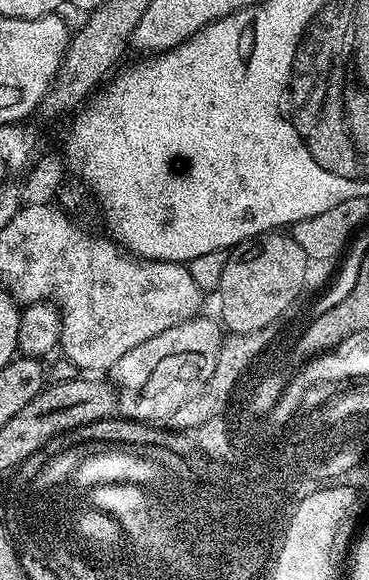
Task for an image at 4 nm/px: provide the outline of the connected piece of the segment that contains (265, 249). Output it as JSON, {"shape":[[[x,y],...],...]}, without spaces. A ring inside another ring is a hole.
{"shape":[[[271,231],[235,246],[229,252],[224,276],[216,290],[216,296],[222,300],[221,324],[234,329],[254,329],[270,321],[295,299],[298,288],[303,286],[306,261],[304,249],[288,233],[280,231]]]}

